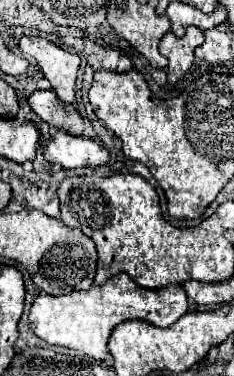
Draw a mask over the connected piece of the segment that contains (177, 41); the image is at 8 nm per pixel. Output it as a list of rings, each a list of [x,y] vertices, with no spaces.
[[[188,26],[182,38],[176,38],[172,32],[166,32],[160,40],[160,54],[168,58],[168,68],[180,68],[186,72],[194,60],[194,48],[204,42],[204,34],[196,26]]]

